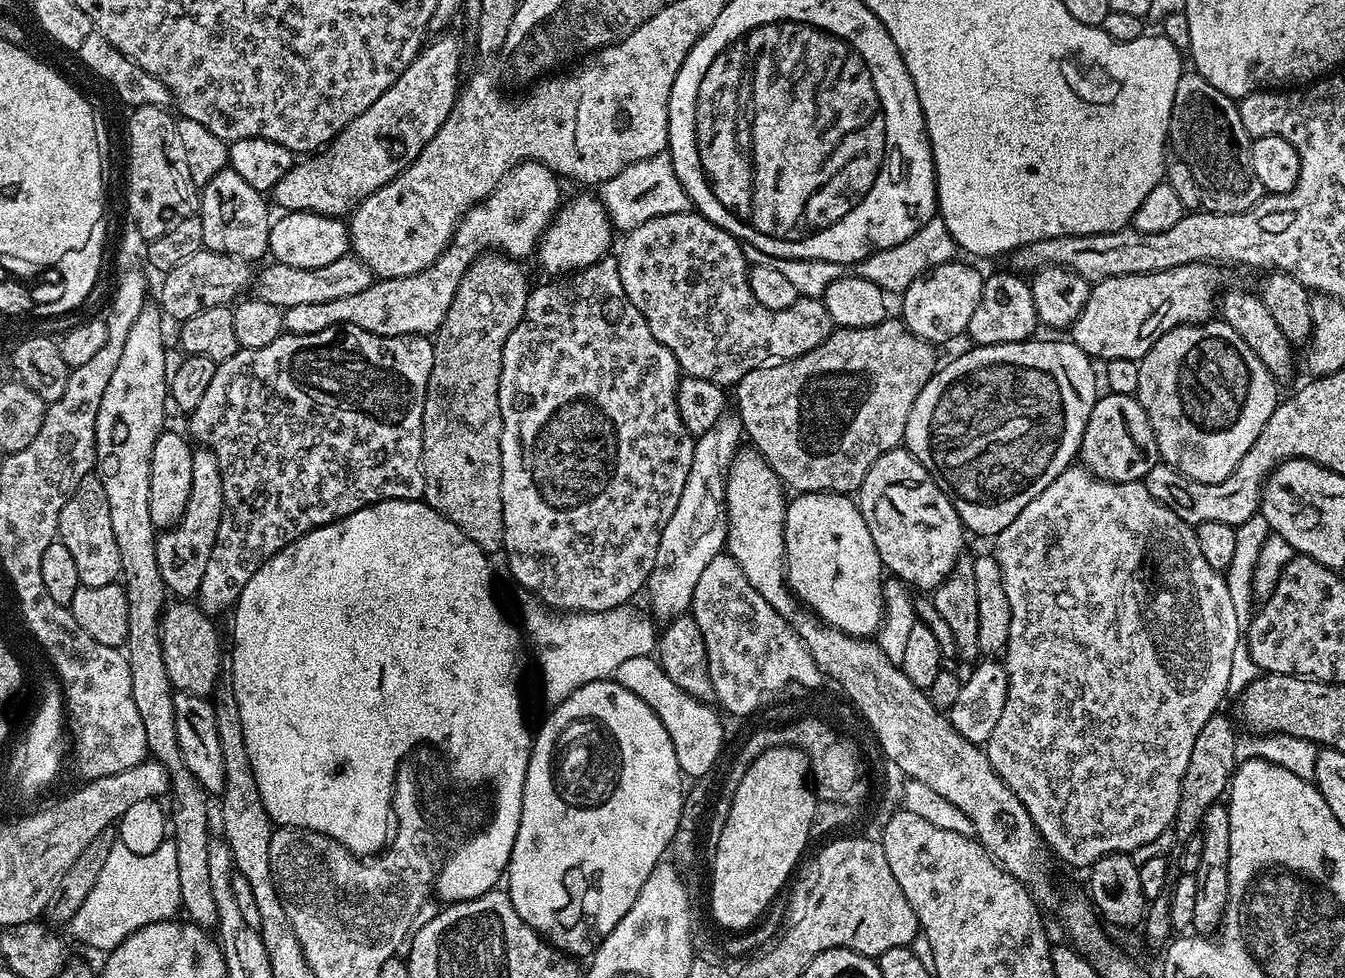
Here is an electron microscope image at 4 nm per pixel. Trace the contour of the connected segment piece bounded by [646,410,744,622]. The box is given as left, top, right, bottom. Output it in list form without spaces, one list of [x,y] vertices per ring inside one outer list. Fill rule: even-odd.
[[[728,410],[710,430],[706,430],[706,434],[695,437],[694,462],[690,462],[690,474],[686,474],[686,486],[682,486],[678,507],[670,514],[666,530],[662,530],[658,558],[654,558],[654,570],[646,585],[646,596],[648,592],[648,600],[652,603],[650,612],[657,621],[670,621],[691,609],[694,586],[698,586],[702,570],[725,551],[728,512],[724,509],[724,482],[743,436],[744,423],[735,411]]]

